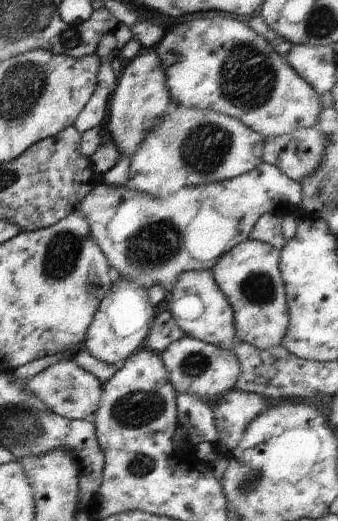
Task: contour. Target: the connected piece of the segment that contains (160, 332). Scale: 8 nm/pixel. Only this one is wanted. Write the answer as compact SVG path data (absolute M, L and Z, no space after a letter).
M161 307L149 328L147 349L161 355L170 343L185 337L185 332L179 329L176 320L169 310Z

